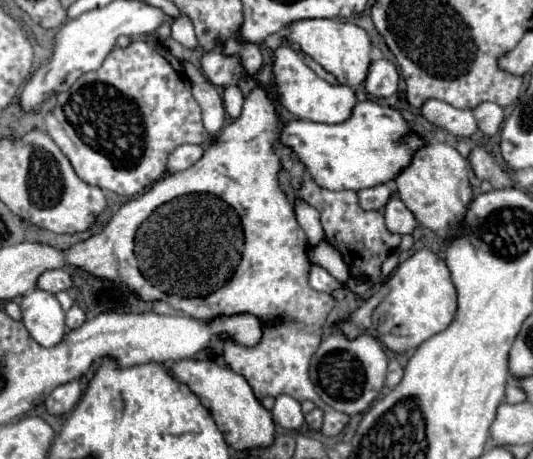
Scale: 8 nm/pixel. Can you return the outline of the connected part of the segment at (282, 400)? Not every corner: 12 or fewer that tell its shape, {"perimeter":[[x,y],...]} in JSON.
{"perimeter":[[288,394],[276,396],[272,418],[286,430],[300,430],[300,402]]}

